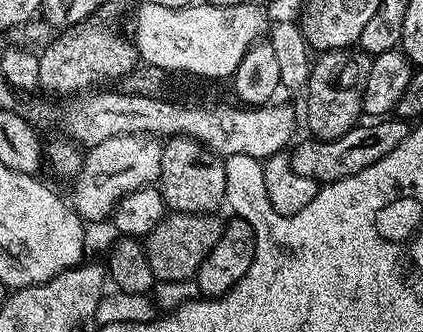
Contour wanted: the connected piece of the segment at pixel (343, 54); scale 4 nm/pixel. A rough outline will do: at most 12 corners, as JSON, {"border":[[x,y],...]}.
{"border":[[341,47],[313,60],[304,127],[344,137],[363,118],[372,56]]}

